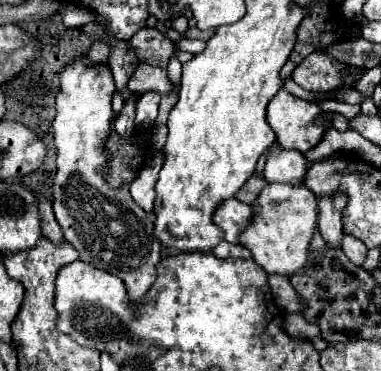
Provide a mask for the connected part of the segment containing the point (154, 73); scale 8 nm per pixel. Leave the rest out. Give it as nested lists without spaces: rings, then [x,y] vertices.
[[[140,62],[128,80],[128,88],[134,94],[144,94],[144,92],[158,92],[160,96],[168,94],[178,94],[180,86],[172,84],[168,78],[168,72],[158,66],[150,66],[146,62]]]

